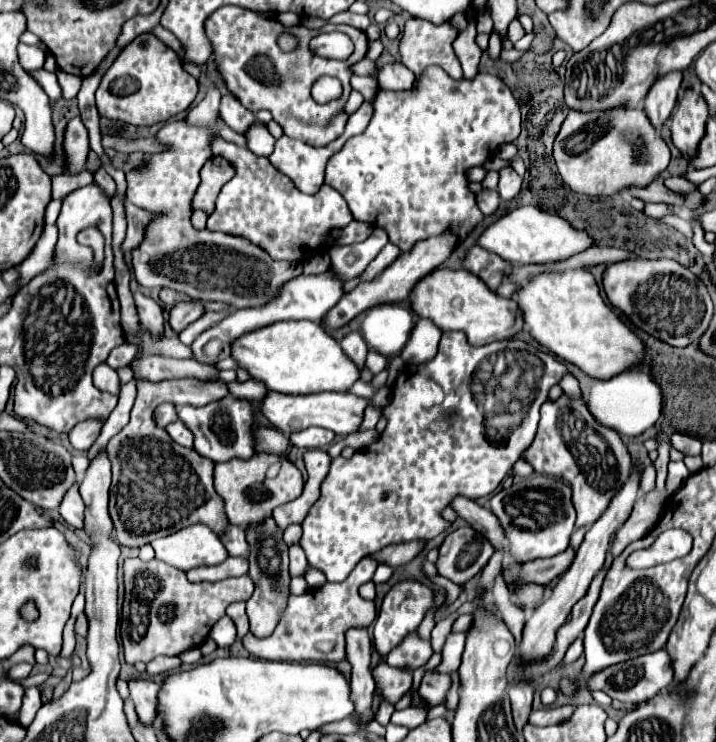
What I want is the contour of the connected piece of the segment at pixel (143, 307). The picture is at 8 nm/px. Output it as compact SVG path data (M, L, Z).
M135 291L133 299L135 299L135 305L137 305L141 325L147 327L155 337L163 335L163 309L159 307L159 303L153 301L151 297L143 295L141 291Z

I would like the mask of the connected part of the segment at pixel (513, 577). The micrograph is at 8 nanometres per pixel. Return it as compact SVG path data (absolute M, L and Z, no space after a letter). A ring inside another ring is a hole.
M573 549L563 551L561 555L549 559L535 559L529 563L509 563L503 567L501 575L507 583L509 593L513 593L521 583L543 583L547 585L551 579L561 575L573 561Z

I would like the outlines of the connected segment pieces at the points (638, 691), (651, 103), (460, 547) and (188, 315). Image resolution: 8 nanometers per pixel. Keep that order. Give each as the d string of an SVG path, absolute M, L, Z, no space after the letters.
M659 649L655 653L649 655L641 655L637 659L629 659L625 663L617 663L613 667L603 669L601 673L593 675L587 683L587 687L593 689L601 689L605 691L609 697L621 701L621 703L639 703L645 699L655 697L659 691L667 689L673 683L673 661L669 657L669 653L665 649Z
M669 73L669 75L657 79L657 83L651 87L649 95L645 97L643 111L649 117L649 123L653 123L653 127L657 131L669 119L669 115L675 107L675 101L677 101L679 87L681 87L681 73Z
M461 527L445 537L435 567L439 575L463 585L487 565L491 555L493 547L481 533L471 527Z
M179 303L169 311L169 325L175 333L181 333L181 329L197 321L201 315L203 315L203 307L197 307L193 303Z

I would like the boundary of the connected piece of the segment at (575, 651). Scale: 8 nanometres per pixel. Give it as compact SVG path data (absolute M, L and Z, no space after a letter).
M577 639L577 641L575 641L575 643L571 643L571 647L567 649L567 655L565 655L563 663L565 663L565 665L569 665L569 663L577 661L581 655L583 655L583 641L581 641L581 639Z

